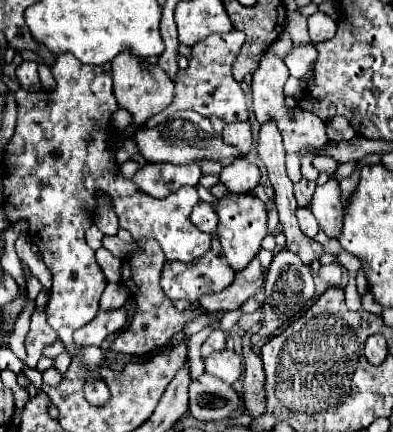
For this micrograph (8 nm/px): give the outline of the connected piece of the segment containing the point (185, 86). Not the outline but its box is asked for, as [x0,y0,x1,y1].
[149,30,249,122]

